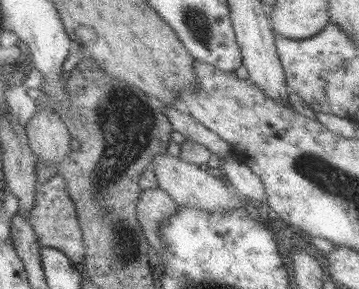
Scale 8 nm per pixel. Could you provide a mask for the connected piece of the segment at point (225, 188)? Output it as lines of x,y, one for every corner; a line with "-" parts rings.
159,153
152,158
150,168
156,174
158,186
166,191
179,206
195,207
209,212
225,212
244,207
244,199
224,179
218,179
199,165
186,161
181,156
172,157
170,153

